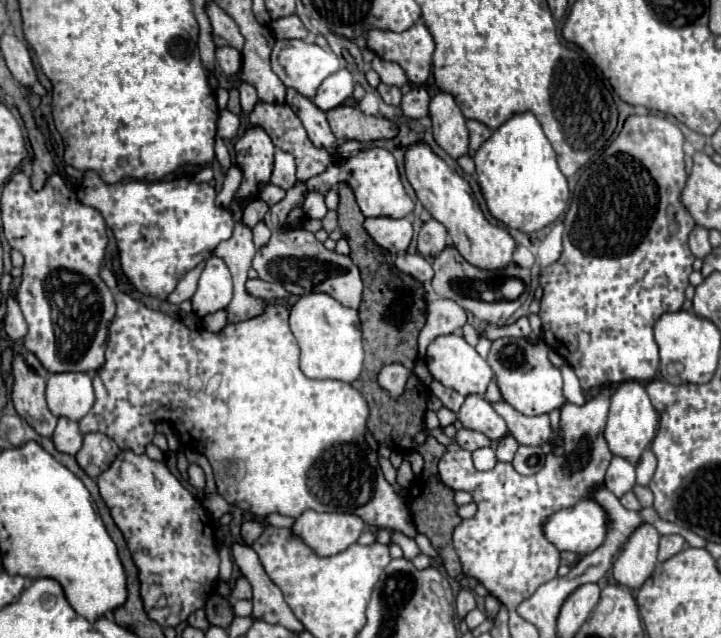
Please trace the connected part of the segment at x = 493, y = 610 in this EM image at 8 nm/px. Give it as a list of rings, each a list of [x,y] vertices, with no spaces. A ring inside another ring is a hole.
[[[486,595],[484,597],[484,607],[487,618],[494,620],[500,610],[500,601],[496,597],[492,597],[492,595]]]

